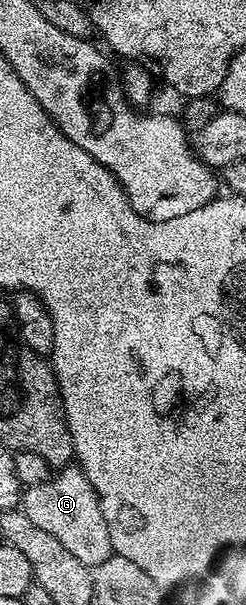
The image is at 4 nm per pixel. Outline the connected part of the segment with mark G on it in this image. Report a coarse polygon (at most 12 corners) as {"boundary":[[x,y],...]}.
{"boundary":[[77,464],[25,487],[20,509],[89,568],[114,554]]}

